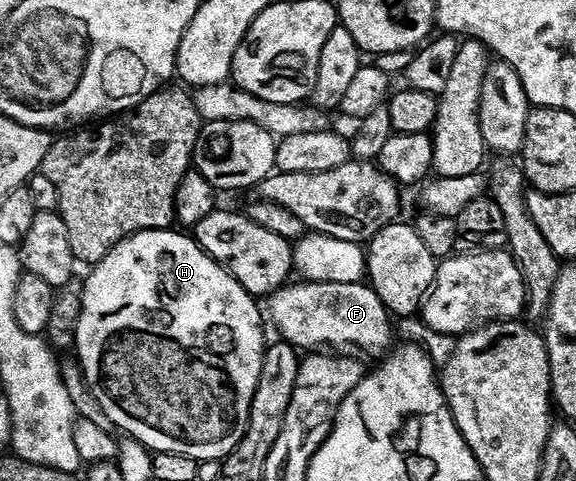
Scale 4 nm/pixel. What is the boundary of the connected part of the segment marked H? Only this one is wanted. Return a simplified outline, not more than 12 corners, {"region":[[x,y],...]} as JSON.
{"region":[[179,229],[85,279],[74,352],[149,452],[222,460],[256,296]]}

